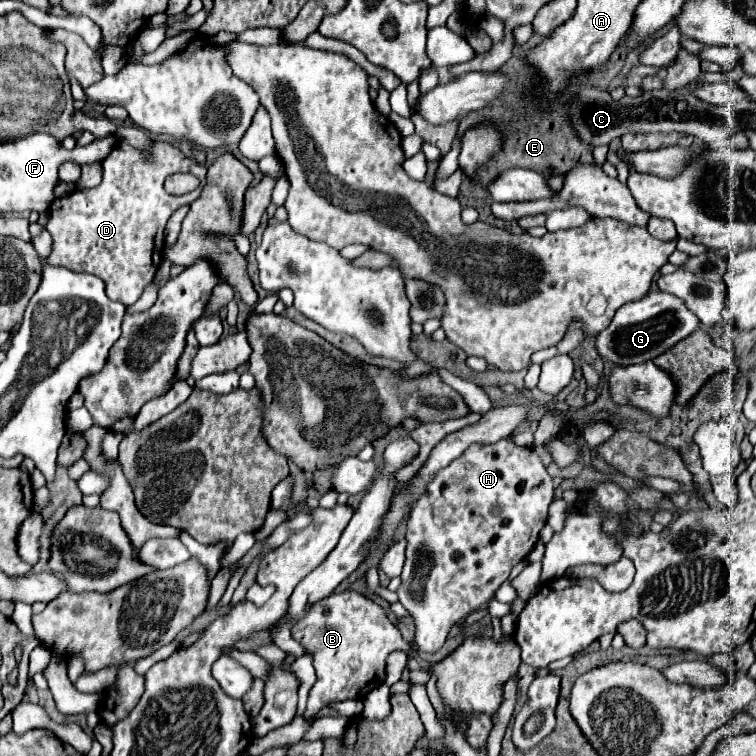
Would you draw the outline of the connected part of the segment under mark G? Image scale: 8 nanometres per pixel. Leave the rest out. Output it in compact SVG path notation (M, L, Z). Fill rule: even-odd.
M652 290L640 300L632 300L624 304L612 324L596 336L596 352L614 364L626 366L626 364L642 364L648 360L654 360L656 356L664 354L668 348L672 348L676 342L680 342L684 336L692 334L698 328L698 320L684 302L672 294Z

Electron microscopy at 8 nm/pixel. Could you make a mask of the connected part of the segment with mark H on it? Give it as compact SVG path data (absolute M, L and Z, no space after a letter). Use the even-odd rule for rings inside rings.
M504 438L504 440L500 440L500 442L496 442L496 444L488 444L488 446L478 446L478 444L474 444L474 446L468 448L458 460L454 460L450 466L446 466L444 470L440 470L440 472L436 474L434 482L430 482L426 494L420 496L420 500L414 504L414 508L412 508L412 512L410 512L410 516L408 516L408 522L406 522L406 524L408 524L408 532L406 532L406 540L408 540L406 564L404 564L404 570L402 570L402 586L398 588L398 596L400 596L402 606L404 606L404 608L412 614L412 618L414 618L414 624L416 624L416 644L418 644L418 650L420 650L420 652L432 654L432 652L440 650L442 644L444 644L444 640L446 640L446 636L448 636L448 632L450 632L450 628L452 628L458 620L462 620L462 618L466 618L468 614L476 612L480 606L486 606L486 604L494 598L494 594L496 594L496 590L500 588L500 584L502 584L504 580L508 580L510 570L512 570L520 560L524 560L524 558L530 554L530 550L534 548L534 544L536 544L536 540L538 540L538 534L540 534L542 526L546 524L548 506L552 504L552 500L554 500L552 476L546 472L546 468L544 468L544 464L542 464L540 456L538 456L532 448L516 446L512 438ZM448 504L454 508L454 512L452 512L450 520L446 518L446 520L442 522L440 510L442 510L442 508L448 508Z

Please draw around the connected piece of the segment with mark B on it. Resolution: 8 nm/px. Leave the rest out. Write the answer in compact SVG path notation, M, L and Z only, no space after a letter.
M354 590L330 594L316 602L304 620L294 622L292 636L312 656L318 676L310 690L308 708L304 712L306 718L314 718L326 700L358 700L366 696L386 680L386 658L396 650L410 650L398 626L390 622L386 610Z

